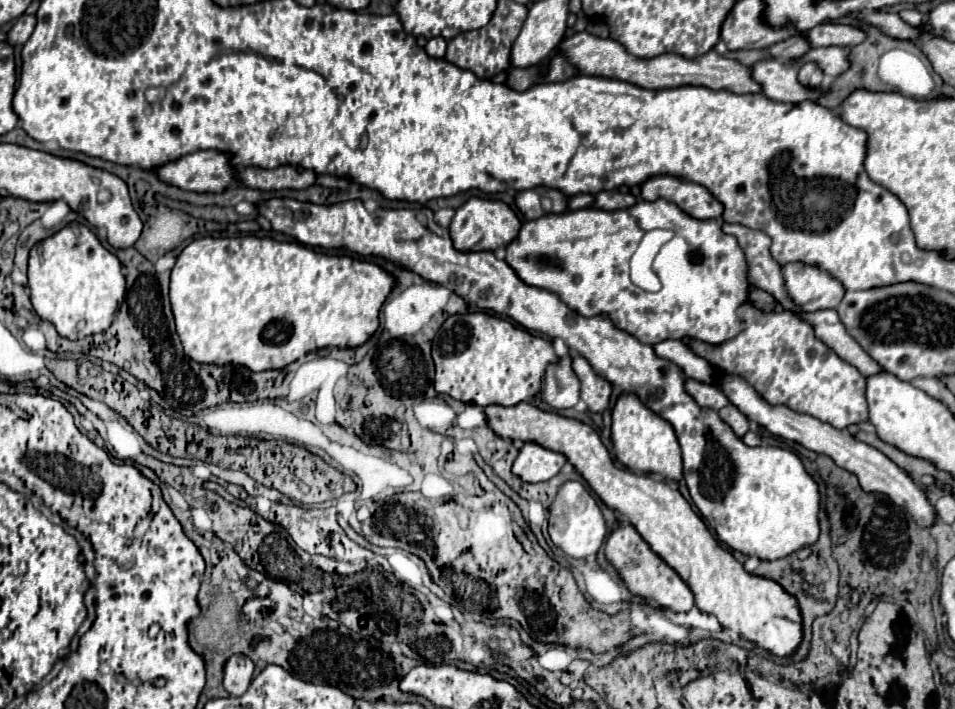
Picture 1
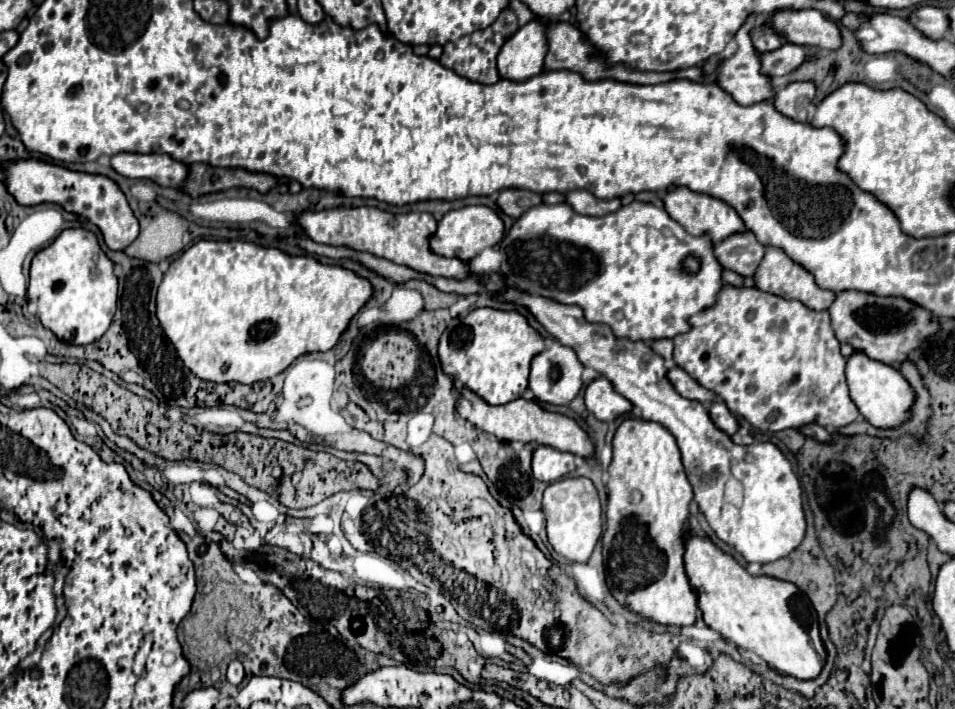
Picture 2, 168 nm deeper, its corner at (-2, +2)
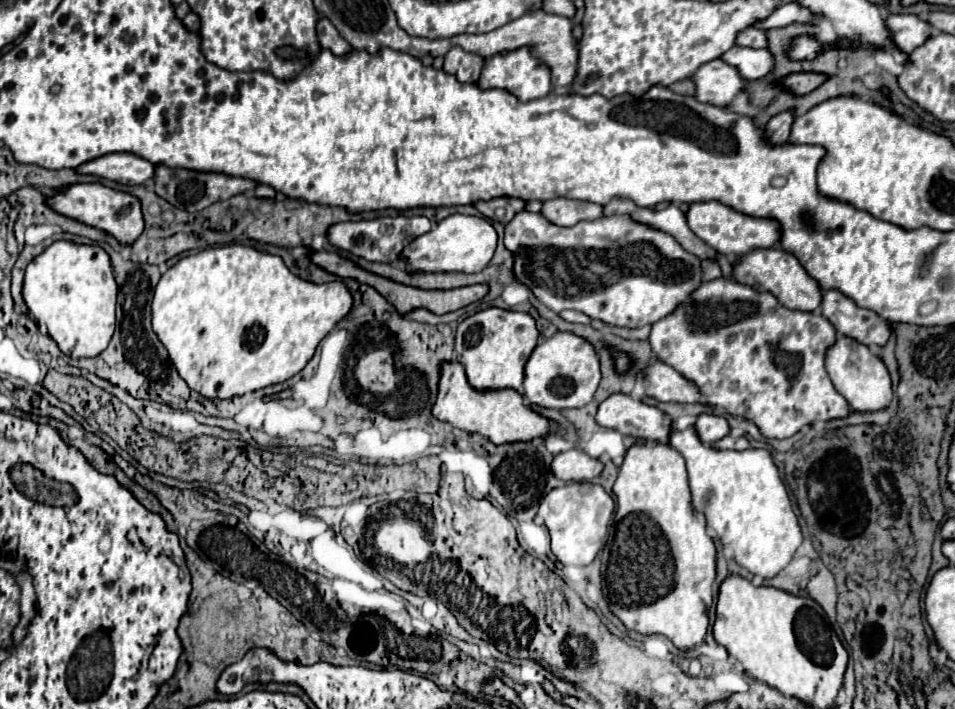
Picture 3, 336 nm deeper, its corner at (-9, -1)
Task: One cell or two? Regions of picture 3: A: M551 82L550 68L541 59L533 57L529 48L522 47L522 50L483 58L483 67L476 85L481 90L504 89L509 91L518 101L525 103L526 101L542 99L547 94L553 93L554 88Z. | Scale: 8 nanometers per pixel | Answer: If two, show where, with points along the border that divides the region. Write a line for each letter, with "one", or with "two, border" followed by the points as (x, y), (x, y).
A: one

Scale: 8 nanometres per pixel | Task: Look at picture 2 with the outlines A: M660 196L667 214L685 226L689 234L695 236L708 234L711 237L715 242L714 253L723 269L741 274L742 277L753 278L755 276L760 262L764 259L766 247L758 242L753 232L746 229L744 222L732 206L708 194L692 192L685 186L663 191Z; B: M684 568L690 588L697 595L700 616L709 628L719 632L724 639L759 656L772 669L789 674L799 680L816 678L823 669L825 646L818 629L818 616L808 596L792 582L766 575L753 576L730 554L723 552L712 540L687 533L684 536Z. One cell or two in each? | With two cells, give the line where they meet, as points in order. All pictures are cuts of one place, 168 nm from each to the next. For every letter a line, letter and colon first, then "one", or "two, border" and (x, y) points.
A: two, border (747, 229), (735, 231), (715, 243)
B: one

